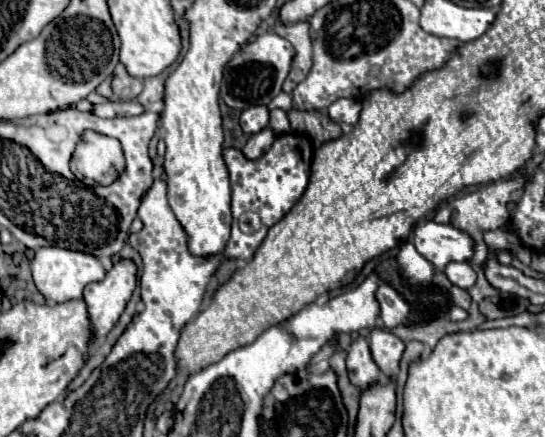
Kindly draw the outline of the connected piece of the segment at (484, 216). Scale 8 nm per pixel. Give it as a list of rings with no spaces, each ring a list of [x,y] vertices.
[[[520,177],[516,181],[512,179],[502,179],[502,181],[496,181],[496,183],[488,183],[488,185],[482,185],[478,191],[474,193],[466,193],[466,195],[460,195],[456,199],[450,199],[446,201],[438,213],[436,213],[436,221],[438,223],[446,223],[446,225],[452,225],[464,233],[468,233],[474,241],[474,257],[470,259],[470,265],[474,269],[480,269],[488,257],[488,249],[486,249],[486,243],[482,239],[482,231],[490,231],[490,229],[498,229],[498,227],[504,227],[510,219],[510,213],[508,213],[508,207],[506,203],[508,201],[518,201],[518,197],[522,195],[522,185],[526,183],[528,177]]]

